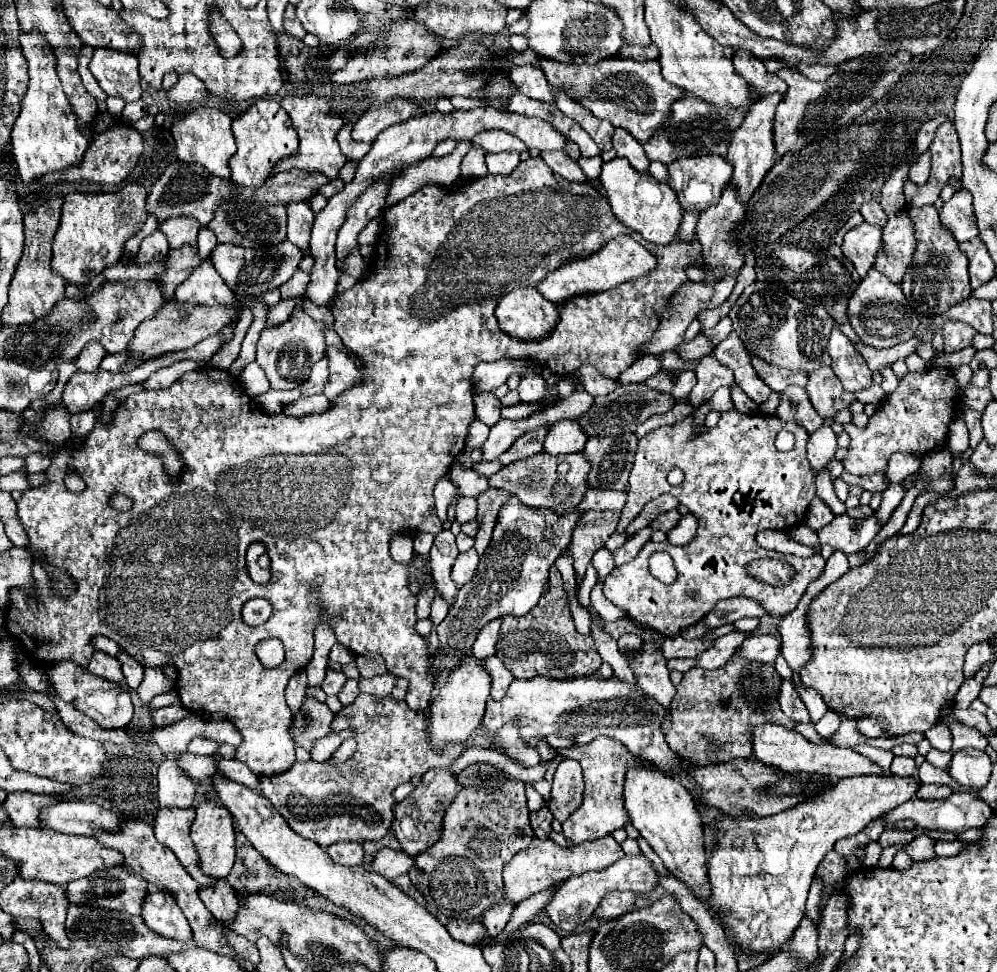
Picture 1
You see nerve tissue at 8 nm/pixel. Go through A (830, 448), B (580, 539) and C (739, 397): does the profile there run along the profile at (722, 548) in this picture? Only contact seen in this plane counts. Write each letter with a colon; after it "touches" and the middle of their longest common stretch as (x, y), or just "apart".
A: touches (808, 458)
B: touches (618, 520)
C: touches (745, 413)

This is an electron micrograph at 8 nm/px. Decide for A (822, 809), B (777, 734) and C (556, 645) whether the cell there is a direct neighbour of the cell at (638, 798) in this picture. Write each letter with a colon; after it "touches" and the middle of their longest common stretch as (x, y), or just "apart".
A: touches (708, 880)
B: apart
C: apart

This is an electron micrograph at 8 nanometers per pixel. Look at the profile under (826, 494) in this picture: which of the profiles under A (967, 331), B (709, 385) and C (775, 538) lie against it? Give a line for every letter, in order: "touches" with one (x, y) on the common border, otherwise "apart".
A: apart
B: apart
C: apart

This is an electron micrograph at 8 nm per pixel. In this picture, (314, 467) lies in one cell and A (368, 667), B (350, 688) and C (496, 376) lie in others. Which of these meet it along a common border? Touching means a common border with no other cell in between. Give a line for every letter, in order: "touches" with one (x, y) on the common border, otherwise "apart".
A: touches (376, 653)
B: apart
C: touches (494, 361)

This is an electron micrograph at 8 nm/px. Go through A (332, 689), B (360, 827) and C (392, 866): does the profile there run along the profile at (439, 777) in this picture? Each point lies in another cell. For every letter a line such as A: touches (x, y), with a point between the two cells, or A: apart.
A: apart
B: touches (433, 767)
C: touches (408, 853)

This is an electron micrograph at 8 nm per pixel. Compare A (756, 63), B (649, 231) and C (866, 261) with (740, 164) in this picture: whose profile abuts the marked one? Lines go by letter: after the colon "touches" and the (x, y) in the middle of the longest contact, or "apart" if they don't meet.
A: touches (773, 92)
B: apart
C: apart

